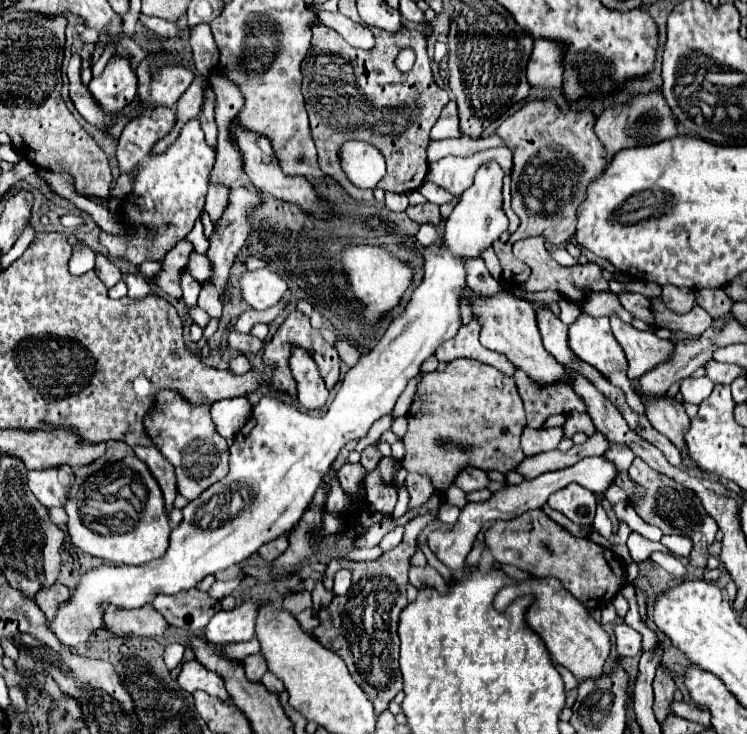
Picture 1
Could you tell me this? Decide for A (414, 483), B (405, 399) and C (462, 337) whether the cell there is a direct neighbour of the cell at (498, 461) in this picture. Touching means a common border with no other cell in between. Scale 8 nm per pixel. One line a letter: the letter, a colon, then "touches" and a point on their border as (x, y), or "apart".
A: touches (427, 475)
B: touches (414, 393)
C: touches (482, 362)

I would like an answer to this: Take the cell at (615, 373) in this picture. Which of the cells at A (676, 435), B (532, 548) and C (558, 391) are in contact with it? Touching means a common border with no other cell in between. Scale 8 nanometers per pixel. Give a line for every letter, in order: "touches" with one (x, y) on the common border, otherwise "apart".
A: touches (644, 406)
B: apart
C: apart

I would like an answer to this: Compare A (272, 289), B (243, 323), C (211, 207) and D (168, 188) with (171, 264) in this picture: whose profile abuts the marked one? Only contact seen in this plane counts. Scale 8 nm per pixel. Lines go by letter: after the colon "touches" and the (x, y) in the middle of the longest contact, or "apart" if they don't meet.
A: apart
B: apart
C: apart
D: touches (171, 248)

